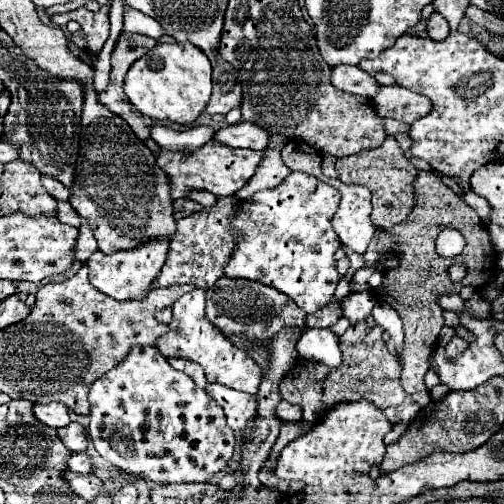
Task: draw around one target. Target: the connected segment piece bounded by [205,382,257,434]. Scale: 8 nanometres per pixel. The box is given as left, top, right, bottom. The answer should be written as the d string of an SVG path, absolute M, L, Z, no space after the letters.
M207 384L205 392L219 402L219 406L225 410L227 416L227 424L239 432L245 434L249 430L253 430L253 422L257 418L257 398L251 394L243 394L237 392L229 386L221 386L221 384Z

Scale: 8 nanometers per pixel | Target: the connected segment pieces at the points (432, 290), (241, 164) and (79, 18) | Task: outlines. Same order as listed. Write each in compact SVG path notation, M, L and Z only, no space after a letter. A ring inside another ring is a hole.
M419 172L415 178L415 208L411 216L401 222L399 226L391 228L391 232L397 236L395 254L399 256L399 268L387 270L383 278L383 286L373 290L373 296L377 300L387 302L391 308L397 310L397 314L403 320L405 328L405 352L401 358L401 386L411 396L413 402L417 402L421 408L425 408L431 402L429 388L425 386L425 374L429 370L429 356L437 346L439 332L445 324L443 320L443 308L439 306L439 296L443 294L457 294L463 286L475 286L481 288L489 284L493 270L495 270L495 248L491 246L489 232L483 226L477 212L463 202L449 186L441 182L435 174ZM441 228L455 228L465 236L465 250L455 258L443 258L435 252L435 238L441 232ZM455 262L461 262L467 266L467 276L453 284L447 278L447 268Z
M207 142L195 152L161 152L157 158L159 168L163 168L171 178L171 198L187 197L189 190L209 190L215 196L233 196L237 194L249 178L255 174L257 166L265 158L263 150L249 148L229 148L217 142Z
M109 4L101 6L99 12L91 12L87 8L79 8L67 13L55 14L51 17L51 21L55 26L62 27L67 22L74 20L81 24L87 42L89 42L89 50L93 54L99 54L101 46L105 44L107 36L109 36Z

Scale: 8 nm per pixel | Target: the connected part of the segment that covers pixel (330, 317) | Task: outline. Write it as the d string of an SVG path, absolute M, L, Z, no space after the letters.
M335 300L335 302L331 302L331 306L325 306L321 312L317 310L315 314L309 314L307 324L309 324L309 328L329 328L339 318L341 318L341 310L339 310L339 302Z

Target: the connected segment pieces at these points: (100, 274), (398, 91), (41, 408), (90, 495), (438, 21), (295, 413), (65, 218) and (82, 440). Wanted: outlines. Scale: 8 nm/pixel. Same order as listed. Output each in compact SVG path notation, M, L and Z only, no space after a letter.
M153 240L149 244L137 246L135 250L123 250L111 256L105 256L101 250L97 250L87 260L89 280L97 290L101 290L103 294L115 300L141 300L153 290L153 282L159 278L165 258L167 258L165 240Z
M383 86L373 98L375 110L387 110L389 118L395 118L405 124L413 124L417 118L423 118L431 112L431 100L419 96L401 86Z
M59 402L35 404L33 412L35 412L35 418L39 418L43 424L45 424L45 422L71 422L67 406L59 404Z
M69 472L65 474L65 478L71 482L71 488L75 490L75 494L87 498L87 502L93 502L99 492L105 490L105 482L99 480L97 476L89 474L89 476L83 476L83 474L75 474L75 472Z
M433 12L431 18L427 20L427 34L429 34L433 40L445 40L445 38L449 36L449 32L451 32L449 22L447 22L441 14Z
M289 402L279 404L281 420L301 420L301 414L303 414L303 410L297 404L289 404Z
M59 202L59 206L57 206L57 218L59 218L63 224L69 224L69 226L75 226L75 228L81 226L79 214L71 208L69 202Z
M71 422L69 426L65 428L59 428L57 430L59 438L63 440L63 444L71 450L71 452L85 452L87 446L89 446L89 436L87 436L87 430L77 424L77 422Z

